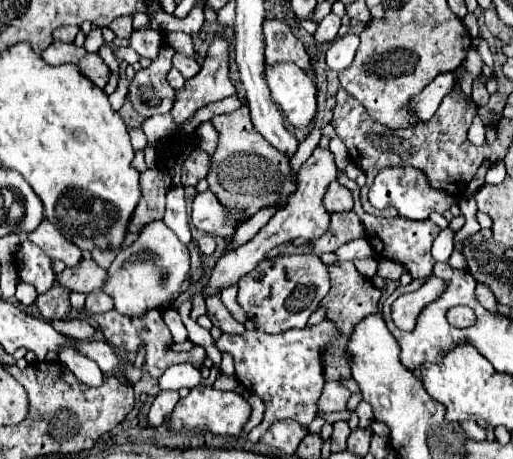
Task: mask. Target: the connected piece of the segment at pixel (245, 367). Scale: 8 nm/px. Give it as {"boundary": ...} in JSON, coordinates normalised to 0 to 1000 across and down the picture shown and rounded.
{"boundary":[[[632,695],[620,708],[596,717],[565,717],[558,725],[526,730],[515,721],[480,721],[476,730],[433,730],[421,752],[437,769],[452,769],[456,778],[458,819],[515,874],[519,895],[515,913],[503,930],[495,930],[480,956],[503,965],[511,943],[530,930],[530,922],[550,913],[573,913],[589,930],[600,930],[616,908],[616,874],[632,843],[628,817],[628,756],[643,752],[643,739],[659,739],[659,712]]]}

